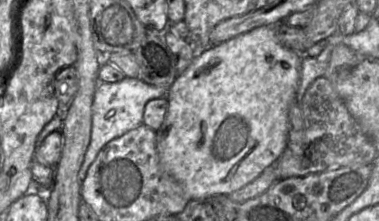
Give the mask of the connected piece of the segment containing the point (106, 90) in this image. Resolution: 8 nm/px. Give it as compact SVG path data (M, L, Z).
M124 77L119 82L99 82L92 103L92 126L90 142L78 172L78 179L82 182L87 170L98 152L112 139L143 124L145 105L153 99L166 96L167 90L156 87L139 78Z

